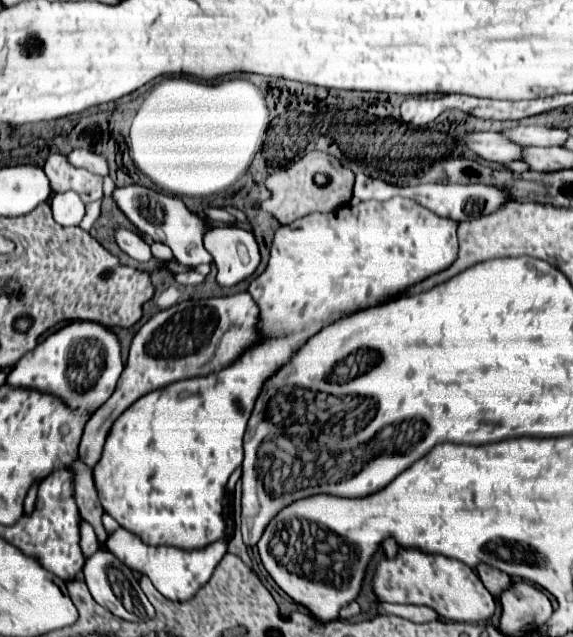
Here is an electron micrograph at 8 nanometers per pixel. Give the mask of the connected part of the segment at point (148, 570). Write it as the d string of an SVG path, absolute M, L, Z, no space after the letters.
M108 513L102 515L102 523L104 523L104 529L108 533L108 551L114 553L126 567L130 567L142 575L148 575L152 585L164 597L168 597L172 601L192 599L196 595L196 591L208 583L216 565L220 563L220 559L226 553L224 541L216 541L216 543L208 545L206 549L202 549L202 555L196 555L196 551L184 551L178 547L150 547L134 533L122 529L122 525L118 525Z

